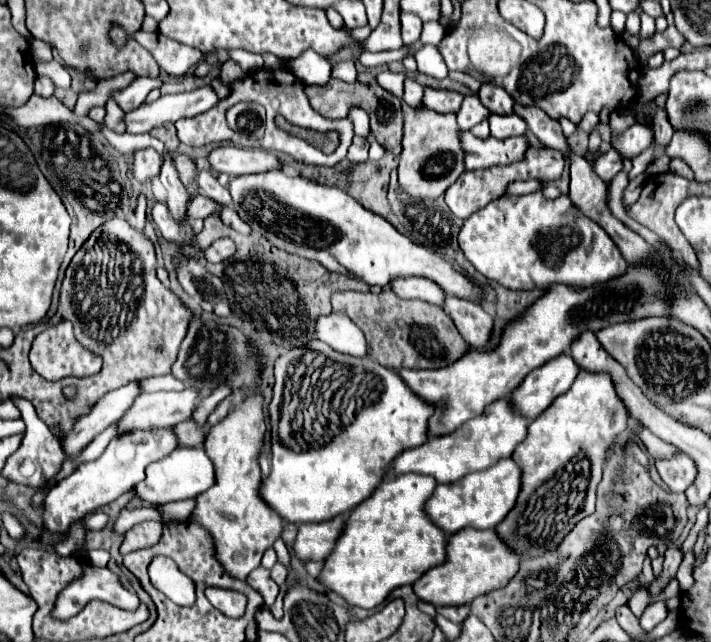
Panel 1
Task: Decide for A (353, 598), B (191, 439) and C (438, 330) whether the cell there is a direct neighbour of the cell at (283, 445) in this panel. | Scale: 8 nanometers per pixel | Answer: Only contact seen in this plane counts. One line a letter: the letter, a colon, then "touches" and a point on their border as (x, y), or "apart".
A: touches (367, 497)
B: apart
C: touches (381, 364)

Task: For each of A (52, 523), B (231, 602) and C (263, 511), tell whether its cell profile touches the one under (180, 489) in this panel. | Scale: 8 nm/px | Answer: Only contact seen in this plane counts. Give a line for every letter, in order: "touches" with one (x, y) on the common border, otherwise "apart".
A: touches (153, 462)
B: apart
C: touches (213, 469)

